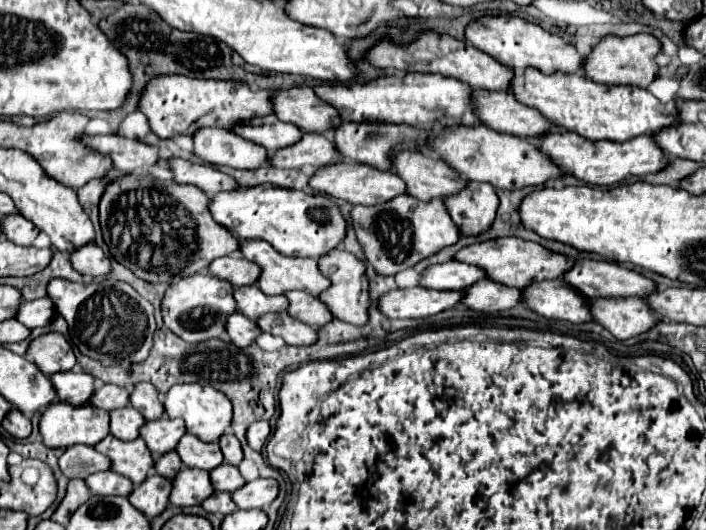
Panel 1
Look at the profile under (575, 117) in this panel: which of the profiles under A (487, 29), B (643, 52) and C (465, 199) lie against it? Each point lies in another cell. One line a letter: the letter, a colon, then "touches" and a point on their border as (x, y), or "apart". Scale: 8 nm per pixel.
A: touches (546, 72)
B: touches (611, 84)
C: apart

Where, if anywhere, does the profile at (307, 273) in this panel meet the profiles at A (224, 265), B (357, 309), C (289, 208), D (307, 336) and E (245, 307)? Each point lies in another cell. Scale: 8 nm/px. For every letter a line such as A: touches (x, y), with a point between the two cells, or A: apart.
A: touches (253, 262)
B: touches (323, 276)
C: touches (277, 250)
D: apart
E: touches (265, 292)

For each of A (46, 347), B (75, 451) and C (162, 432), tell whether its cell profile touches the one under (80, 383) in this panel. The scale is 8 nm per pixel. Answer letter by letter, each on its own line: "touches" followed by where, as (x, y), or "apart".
A: touches (59, 371)
B: apart
C: apart

